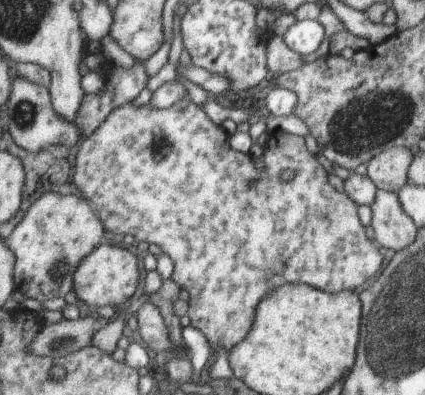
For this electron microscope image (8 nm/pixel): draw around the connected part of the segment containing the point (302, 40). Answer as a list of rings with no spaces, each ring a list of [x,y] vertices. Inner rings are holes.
[[[318,19],[297,21],[283,35],[286,46],[300,55],[316,52],[323,40],[324,26]]]

